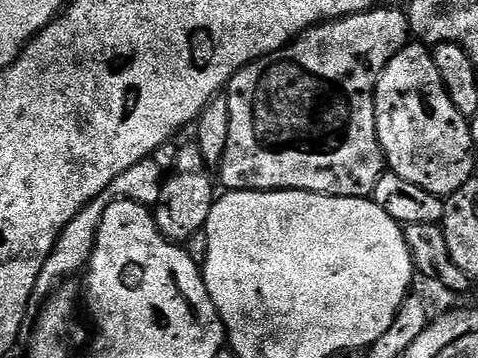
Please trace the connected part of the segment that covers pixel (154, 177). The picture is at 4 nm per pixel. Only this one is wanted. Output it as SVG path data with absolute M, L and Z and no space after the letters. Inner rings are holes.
M149 158L140 161L135 167L131 167L130 170L119 175L119 178L111 183L111 187L107 191L101 192L91 203L87 203L87 207L83 207L83 211L79 211L79 215L75 215L75 219L71 219L71 223L67 223L67 227L63 227L55 247L51 247L51 255L47 255L47 263L43 263L43 271L39 271L39 279L35 283L33 292L33 301L37 303L48 301L58 286L68 282L65 280L72 273L79 272L78 274L80 274L88 266L91 255L95 251L95 239L99 235L101 215L105 213L111 202L130 200L138 202L140 205L156 206L162 184L163 170L153 162L152 158Z

